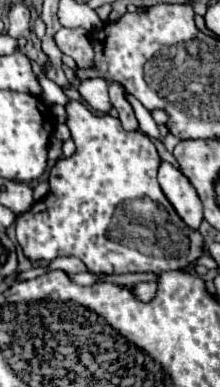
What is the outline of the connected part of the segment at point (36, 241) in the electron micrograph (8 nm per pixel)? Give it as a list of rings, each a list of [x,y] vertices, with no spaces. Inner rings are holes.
[[[68,100],[68,104],[66,104],[64,108],[66,108],[66,114],[68,114],[66,124],[68,124],[68,128],[70,128],[70,132],[72,132],[72,140],[76,142],[76,152],[74,152],[70,158],[66,158],[66,160],[58,160],[58,162],[52,166],[50,176],[48,176],[50,192],[48,192],[40,202],[36,202],[28,212],[24,212],[24,214],[20,214],[20,216],[16,218],[16,238],[18,238],[18,244],[22,246],[24,256],[26,256],[30,262],[38,262],[38,260],[42,260],[42,262],[52,262],[52,260],[58,258],[58,256],[76,256],[76,258],[80,258],[80,260],[86,264],[88,270],[92,270],[92,272],[106,272],[106,274],[126,274],[126,272],[156,272],[156,274],[160,274],[160,272],[168,272],[168,270],[180,270],[180,268],[188,266],[190,262],[194,262],[198,256],[202,256],[202,242],[204,242],[202,236],[200,236],[196,230],[190,230],[190,228],[178,218],[178,214],[174,212],[172,204],[170,204],[170,202],[166,200],[166,196],[162,194],[162,188],[160,188],[158,178],[156,178],[158,166],[160,166],[162,160],[160,160],[160,156],[158,156],[156,146],[152,144],[152,140],[150,140],[146,134],[142,134],[142,132],[126,132],[126,130],[122,128],[120,120],[118,120],[118,118],[112,118],[110,114],[102,114],[102,116],[92,114],[92,112],[90,112],[82,102],[78,102],[78,100]],[[134,200],[138,200],[138,210],[130,210],[130,206],[128,206],[128,210],[118,210],[120,204],[128,204],[128,202],[134,202]]]

